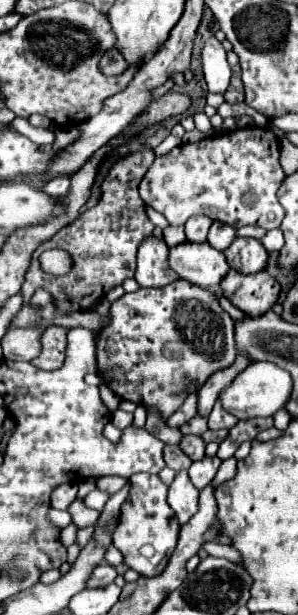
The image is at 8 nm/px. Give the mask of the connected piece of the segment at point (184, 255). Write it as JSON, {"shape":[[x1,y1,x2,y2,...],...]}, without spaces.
{"shape":[[184,241,170,249,170,267,186,279,200,287,212,287,222,281,222,277,230,271,224,253,210,247,210,243,192,243]]}

